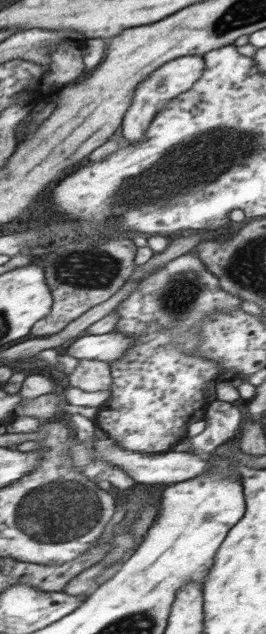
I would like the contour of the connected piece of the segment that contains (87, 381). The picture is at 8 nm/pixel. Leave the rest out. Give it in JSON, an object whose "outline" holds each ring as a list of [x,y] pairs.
{"outline":[[[81,359],[68,374],[68,383],[72,388],[85,392],[112,389],[112,372],[108,362]]]}

